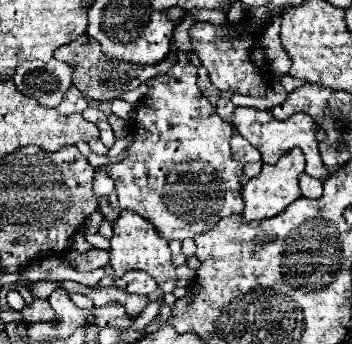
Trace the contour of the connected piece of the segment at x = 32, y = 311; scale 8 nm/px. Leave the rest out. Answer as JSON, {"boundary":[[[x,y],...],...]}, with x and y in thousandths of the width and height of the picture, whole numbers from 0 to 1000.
{"boundary":[[[99,872],[88,890],[71,890],[60,901],[65,913],[65,930],[71,936],[139,936],[145,924],[156,924],[156,907],[145,901],[139,878],[134,872]]]}

